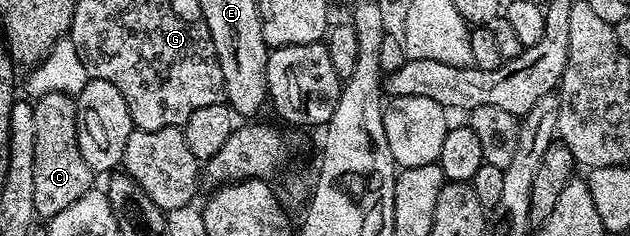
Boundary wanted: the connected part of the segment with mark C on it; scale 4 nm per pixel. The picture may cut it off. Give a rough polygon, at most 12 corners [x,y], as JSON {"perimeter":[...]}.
{"perimeter":[[42,95],[35,113],[35,213],[54,219],[94,186],[77,100]]}

